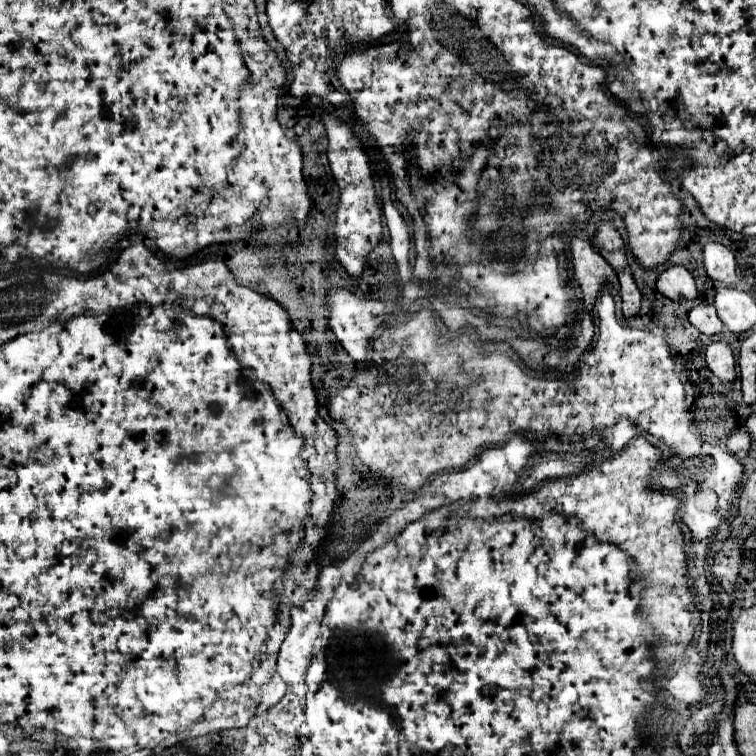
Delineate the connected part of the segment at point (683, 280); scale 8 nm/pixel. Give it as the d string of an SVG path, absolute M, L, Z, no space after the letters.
M670 267L666 269L656 283L658 291L672 299L672 301L690 301L696 299L698 291L696 291L696 283L692 279L692 275L684 269L684 267Z

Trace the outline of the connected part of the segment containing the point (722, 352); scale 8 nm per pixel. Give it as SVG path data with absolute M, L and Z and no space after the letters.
M714 339L706 347L706 363L722 383L732 383L736 379L736 361L724 339Z

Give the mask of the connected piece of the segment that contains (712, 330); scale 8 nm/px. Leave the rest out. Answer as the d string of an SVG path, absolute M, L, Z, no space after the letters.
M714 305L694 307L694 309L688 313L688 319L690 319L690 323L692 323L700 333L704 333L704 335L718 337L718 335L724 333L724 323L718 319Z

